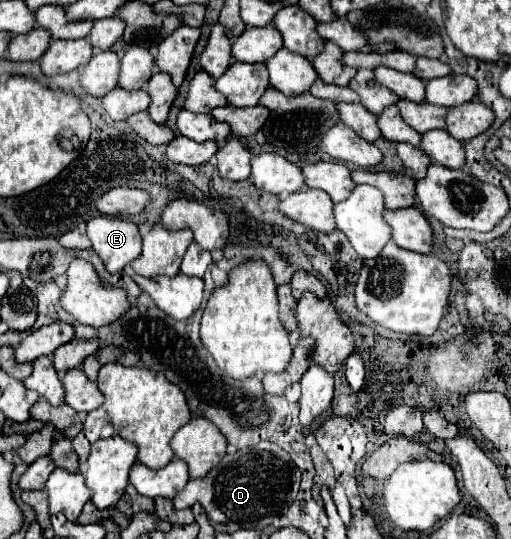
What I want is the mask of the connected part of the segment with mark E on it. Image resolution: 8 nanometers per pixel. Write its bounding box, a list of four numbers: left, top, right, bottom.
[87,215,141,273]

